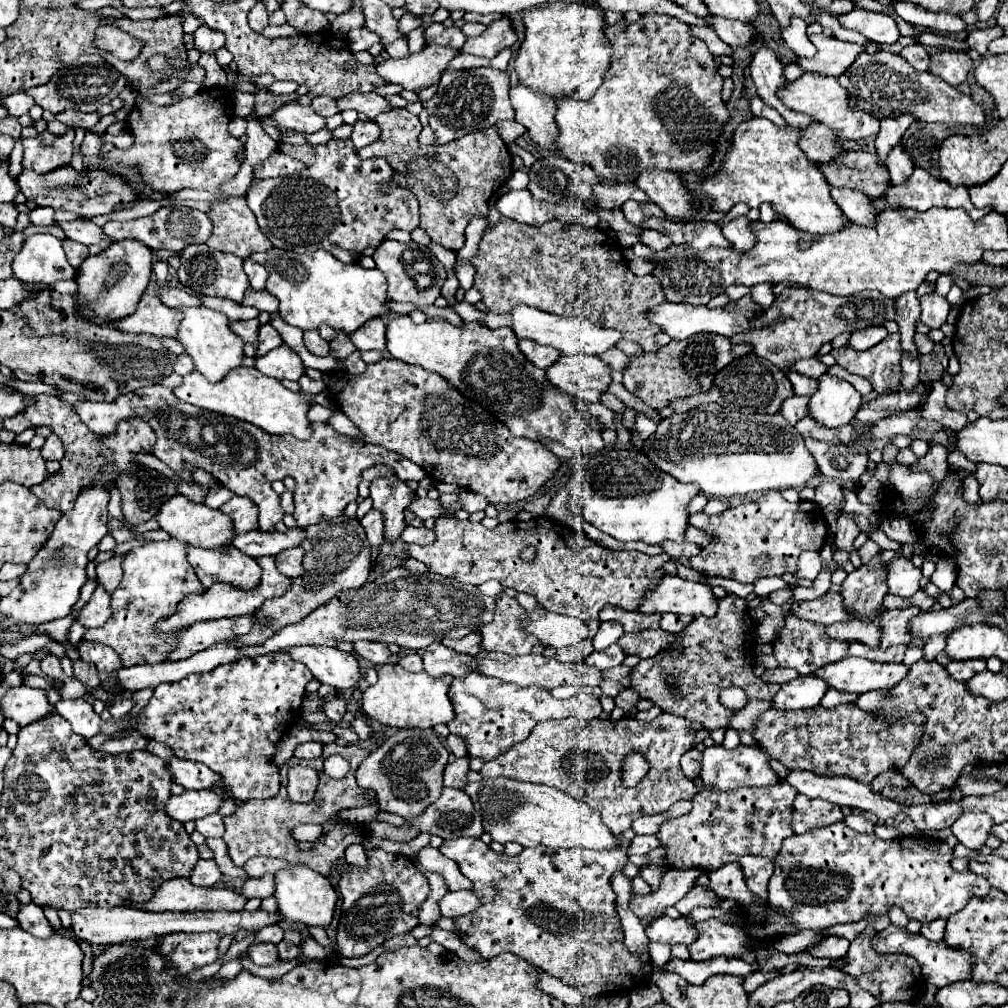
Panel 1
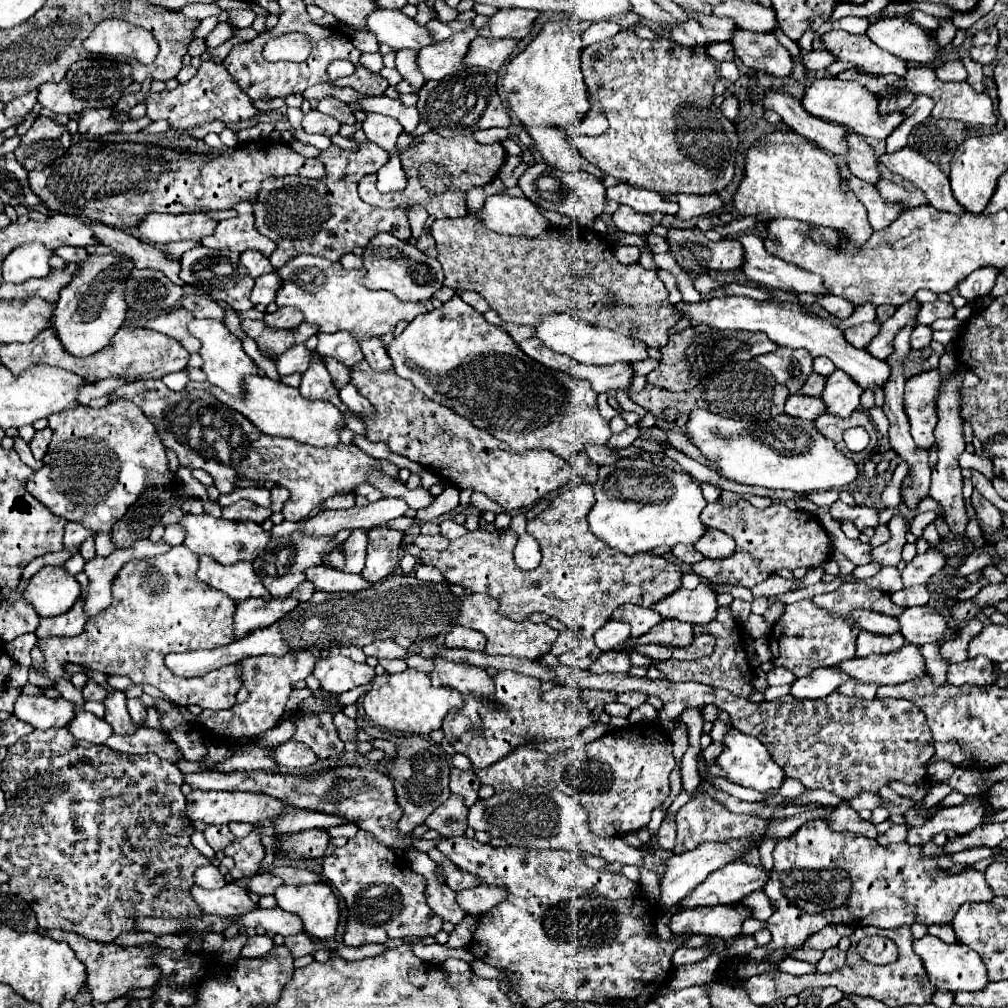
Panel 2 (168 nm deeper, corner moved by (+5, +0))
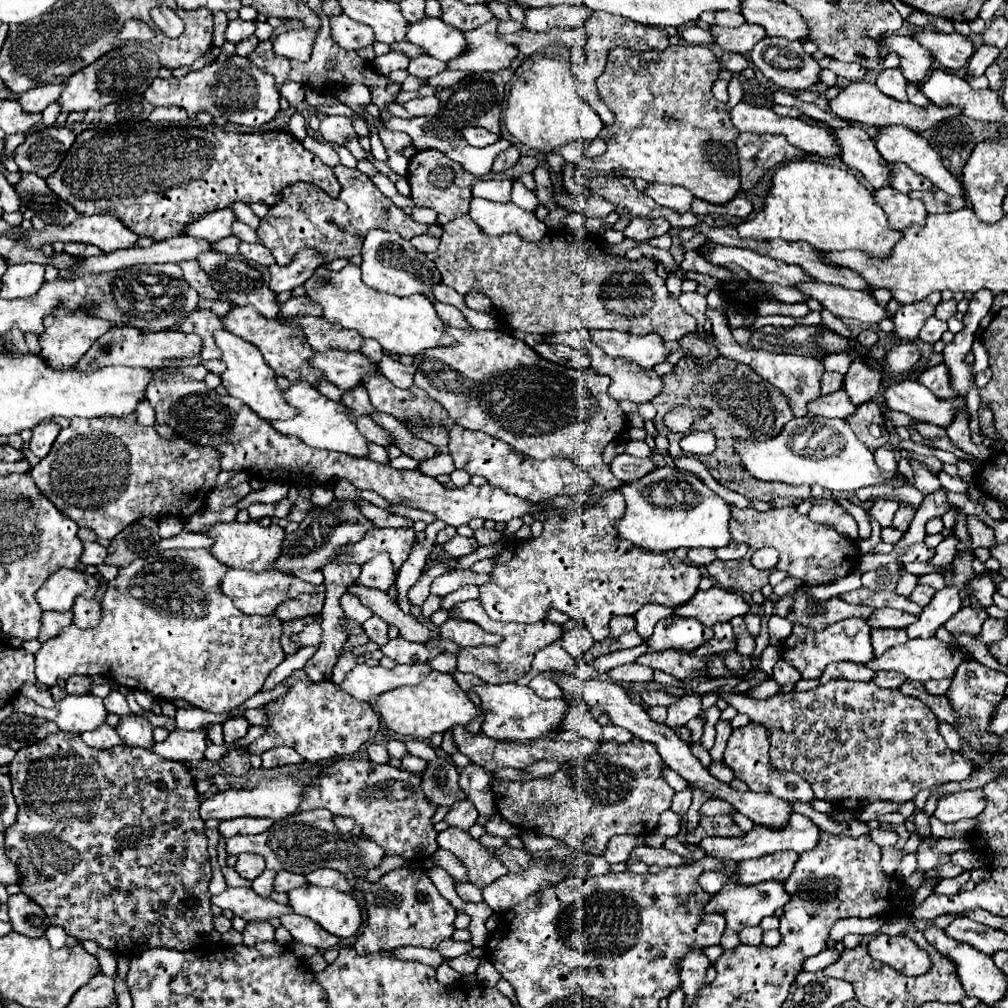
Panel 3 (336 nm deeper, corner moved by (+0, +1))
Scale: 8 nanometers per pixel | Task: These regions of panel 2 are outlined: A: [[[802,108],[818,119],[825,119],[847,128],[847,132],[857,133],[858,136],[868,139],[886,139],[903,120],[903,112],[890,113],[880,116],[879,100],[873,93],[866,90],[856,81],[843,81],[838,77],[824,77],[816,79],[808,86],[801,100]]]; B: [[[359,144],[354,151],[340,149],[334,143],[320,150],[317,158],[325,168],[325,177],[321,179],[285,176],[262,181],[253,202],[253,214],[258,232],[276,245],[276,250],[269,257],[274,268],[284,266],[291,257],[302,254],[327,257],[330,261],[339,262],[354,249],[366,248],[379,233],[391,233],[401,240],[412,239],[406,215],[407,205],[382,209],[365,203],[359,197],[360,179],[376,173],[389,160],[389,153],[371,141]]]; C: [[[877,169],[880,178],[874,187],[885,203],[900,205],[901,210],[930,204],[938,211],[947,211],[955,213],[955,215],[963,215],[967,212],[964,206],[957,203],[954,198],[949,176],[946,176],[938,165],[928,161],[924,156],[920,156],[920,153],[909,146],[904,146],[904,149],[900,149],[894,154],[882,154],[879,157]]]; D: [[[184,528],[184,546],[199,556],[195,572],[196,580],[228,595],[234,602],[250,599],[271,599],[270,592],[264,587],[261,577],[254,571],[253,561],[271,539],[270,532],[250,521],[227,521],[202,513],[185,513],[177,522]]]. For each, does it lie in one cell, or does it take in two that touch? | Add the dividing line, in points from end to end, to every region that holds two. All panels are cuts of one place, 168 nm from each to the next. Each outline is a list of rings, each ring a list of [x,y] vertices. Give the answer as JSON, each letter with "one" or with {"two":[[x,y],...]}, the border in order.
{"A":"one","B":"one","C":{"two":[[879,162],[891,172],[901,176],[916,187],[928,203]]},"D":{"two":[[199,556],[207,554],[221,564],[226,565],[240,560],[252,562]]}}

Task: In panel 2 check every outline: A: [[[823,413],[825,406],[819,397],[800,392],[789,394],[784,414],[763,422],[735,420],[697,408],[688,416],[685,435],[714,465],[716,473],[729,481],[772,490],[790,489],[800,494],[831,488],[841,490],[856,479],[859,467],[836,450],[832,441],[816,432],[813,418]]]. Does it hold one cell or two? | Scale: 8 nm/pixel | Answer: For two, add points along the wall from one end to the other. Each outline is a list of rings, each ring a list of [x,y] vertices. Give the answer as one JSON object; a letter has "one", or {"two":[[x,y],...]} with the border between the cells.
{"A":{"two":[[784,414],[798,418],[812,421]]}}

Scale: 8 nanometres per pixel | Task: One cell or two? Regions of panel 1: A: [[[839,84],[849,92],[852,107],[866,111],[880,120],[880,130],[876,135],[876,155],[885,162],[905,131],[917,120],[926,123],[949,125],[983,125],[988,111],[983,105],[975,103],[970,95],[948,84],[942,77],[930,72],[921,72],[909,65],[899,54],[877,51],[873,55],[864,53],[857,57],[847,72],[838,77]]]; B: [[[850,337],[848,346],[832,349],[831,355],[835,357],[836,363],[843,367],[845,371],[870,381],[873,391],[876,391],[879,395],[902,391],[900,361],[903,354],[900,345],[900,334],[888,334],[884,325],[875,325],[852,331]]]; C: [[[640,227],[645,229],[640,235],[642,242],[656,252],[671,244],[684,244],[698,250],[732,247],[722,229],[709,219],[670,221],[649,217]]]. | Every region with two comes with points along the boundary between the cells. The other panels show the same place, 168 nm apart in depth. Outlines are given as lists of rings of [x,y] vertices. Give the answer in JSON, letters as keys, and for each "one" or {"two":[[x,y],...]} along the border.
{"A":{"two":[[918,119],[914,115],[904,113],[896,117],[885,117],[880,120]]},"B":{"two":[[888,334],[865,350],[848,347]]},"C":{"two":[[645,230],[647,228],[659,230],[666,234],[672,243]]}}

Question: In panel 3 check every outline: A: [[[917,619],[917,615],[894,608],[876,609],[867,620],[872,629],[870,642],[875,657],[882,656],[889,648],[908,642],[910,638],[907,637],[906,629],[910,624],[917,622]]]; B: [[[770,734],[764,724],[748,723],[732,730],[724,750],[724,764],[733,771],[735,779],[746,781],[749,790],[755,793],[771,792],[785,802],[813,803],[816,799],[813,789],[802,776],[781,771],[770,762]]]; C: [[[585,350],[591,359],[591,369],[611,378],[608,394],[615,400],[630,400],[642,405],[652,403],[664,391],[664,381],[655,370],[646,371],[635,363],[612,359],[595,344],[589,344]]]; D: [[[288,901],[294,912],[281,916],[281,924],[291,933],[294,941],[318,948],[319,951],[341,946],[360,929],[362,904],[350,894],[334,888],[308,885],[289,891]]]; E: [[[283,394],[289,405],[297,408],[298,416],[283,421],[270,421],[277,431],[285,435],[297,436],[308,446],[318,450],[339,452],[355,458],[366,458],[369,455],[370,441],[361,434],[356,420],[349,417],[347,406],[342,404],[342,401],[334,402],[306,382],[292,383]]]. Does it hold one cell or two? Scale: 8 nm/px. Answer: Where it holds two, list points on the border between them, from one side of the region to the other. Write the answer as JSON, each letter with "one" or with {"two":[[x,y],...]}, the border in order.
{"A":{"two":[[872,629],[881,627],[905,629]]},"B":"one","C":"one","D":{"two":[[294,912],[305,915],[324,929],[337,935],[343,941]]},"E":"one"}

